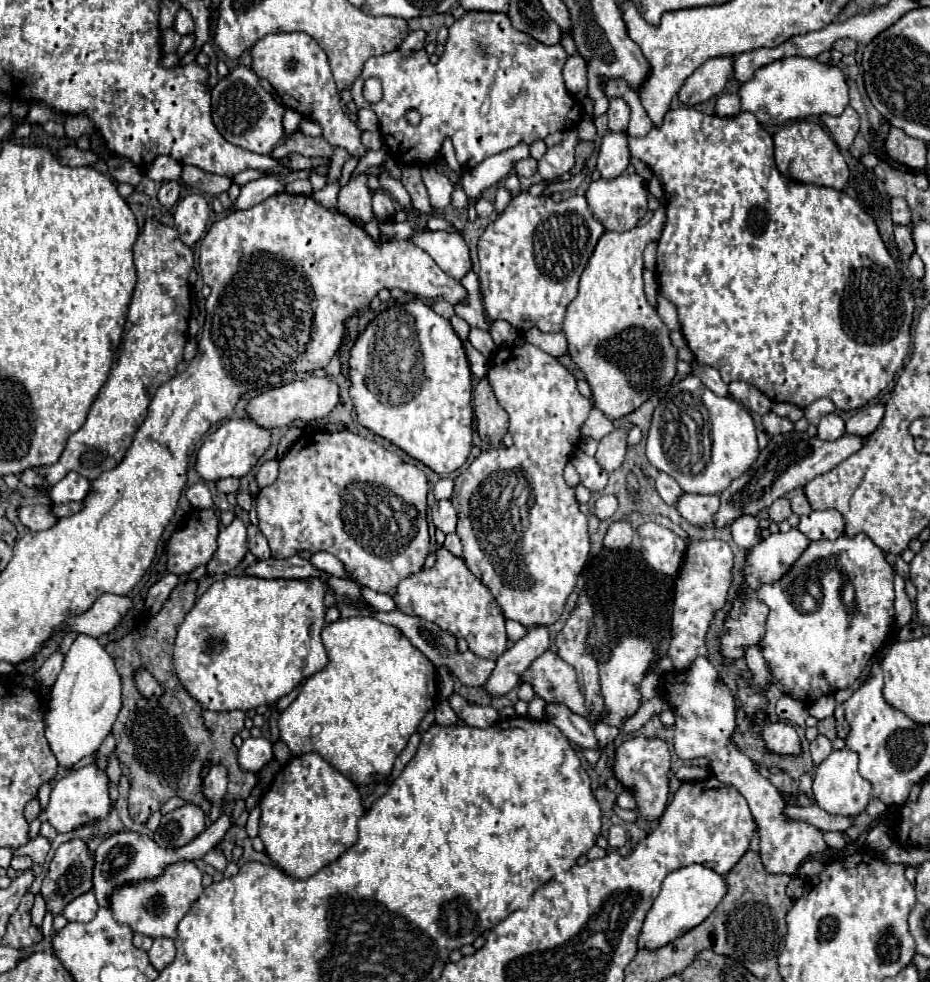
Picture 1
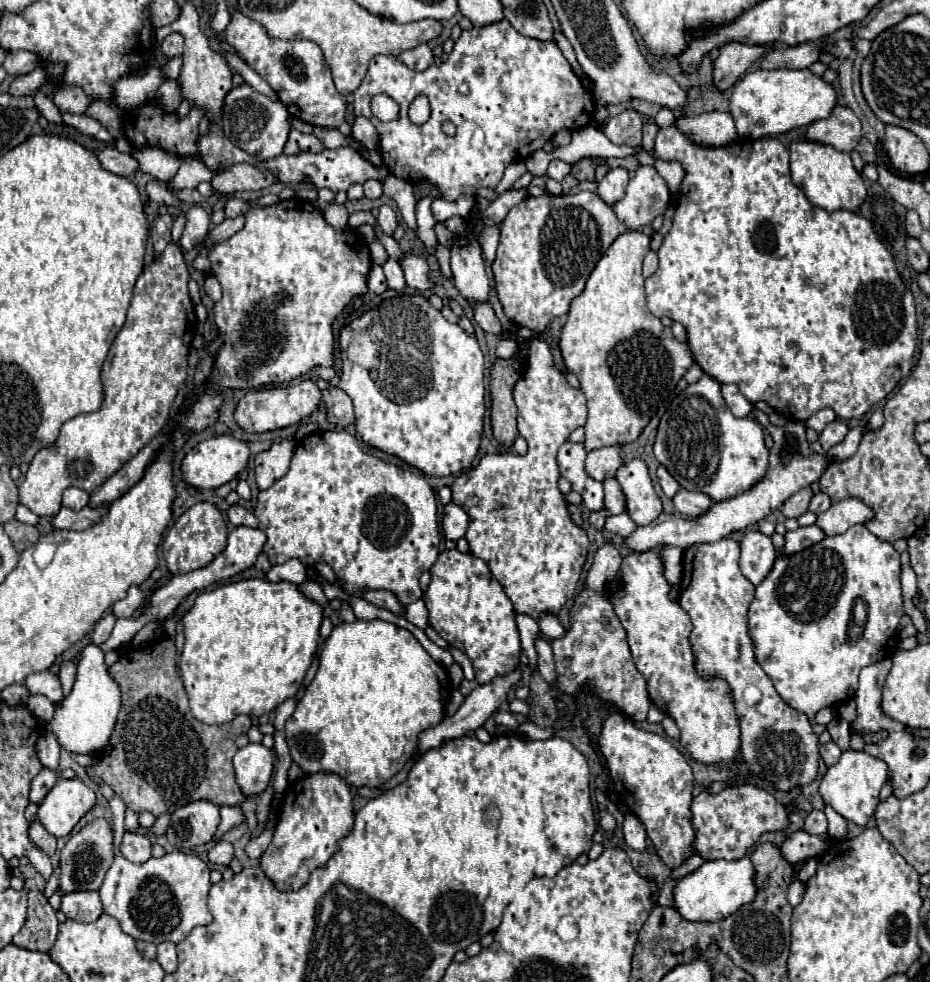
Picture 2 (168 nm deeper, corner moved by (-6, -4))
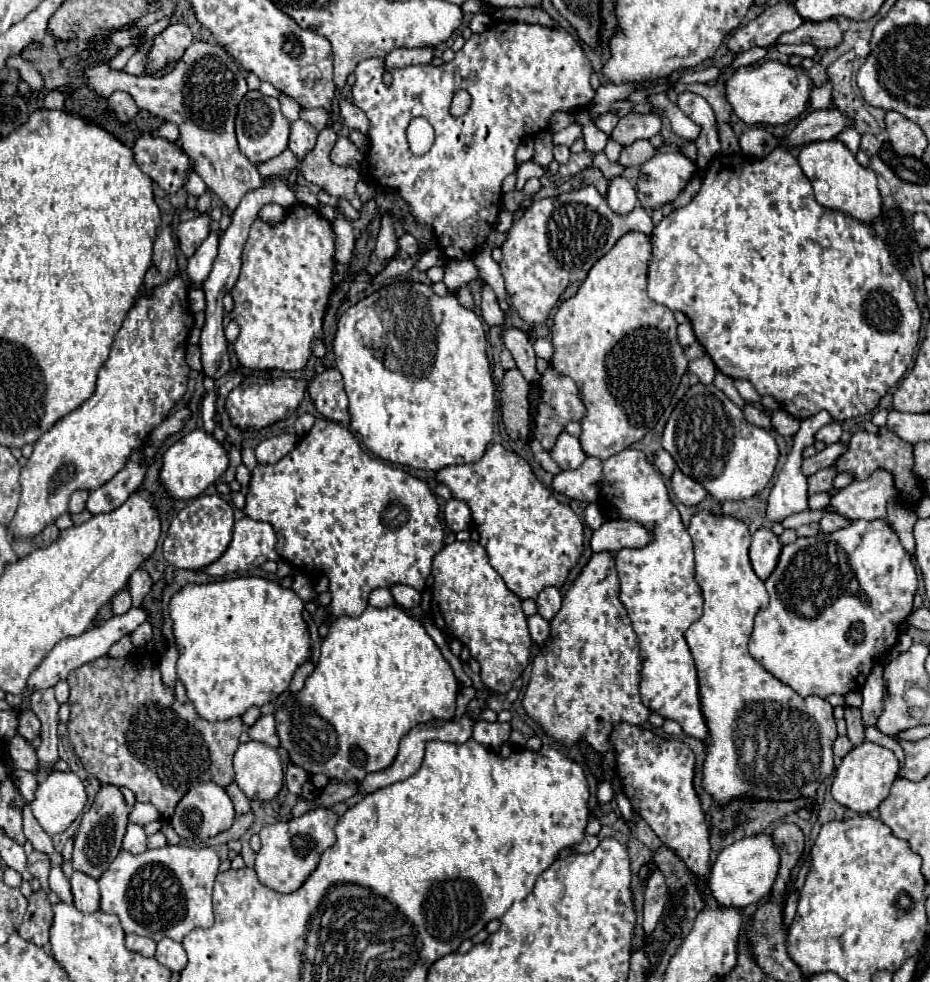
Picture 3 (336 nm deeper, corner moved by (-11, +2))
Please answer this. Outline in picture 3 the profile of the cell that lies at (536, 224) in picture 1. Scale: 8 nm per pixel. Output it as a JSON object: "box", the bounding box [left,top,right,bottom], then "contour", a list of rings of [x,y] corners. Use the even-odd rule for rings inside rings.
{"box":[500,187,652,323],"contour":[[[594,187],[536,201],[512,225],[502,245],[504,259],[500,269],[512,307],[526,323],[544,323],[570,279],[572,283],[584,281],[596,259],[606,255],[624,233],[638,231],[650,235],[652,229],[650,215],[640,205],[630,215],[620,217],[610,211],[606,199]]]}

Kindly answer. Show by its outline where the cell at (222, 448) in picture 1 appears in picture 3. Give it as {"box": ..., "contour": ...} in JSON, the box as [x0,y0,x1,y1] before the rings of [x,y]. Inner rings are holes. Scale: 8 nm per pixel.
{"box":[160,429,228,499],"contour":[[[196,429],[184,435],[180,441],[170,445],[162,455],[162,469],[160,469],[160,483],[164,491],[172,499],[192,499],[198,497],[208,485],[212,485],[228,467],[228,451],[204,431]]]}

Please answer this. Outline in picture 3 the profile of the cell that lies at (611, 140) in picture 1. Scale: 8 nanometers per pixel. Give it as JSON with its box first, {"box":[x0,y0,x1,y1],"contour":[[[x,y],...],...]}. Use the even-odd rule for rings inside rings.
{"box":[606,177,638,215],"contour":[[[614,177],[614,179],[610,181],[606,201],[608,201],[608,207],[610,207],[614,213],[626,215],[626,213],[630,213],[630,211],[636,207],[638,197],[636,197],[636,191],[634,191],[634,187],[630,185],[630,181],[626,181],[624,177]]]}

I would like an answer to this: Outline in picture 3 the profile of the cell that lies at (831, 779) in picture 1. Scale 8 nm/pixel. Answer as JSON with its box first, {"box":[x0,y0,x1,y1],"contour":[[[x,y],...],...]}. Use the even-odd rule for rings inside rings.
{"box":[832,741,900,815],"contour":[[[864,741],[862,745],[854,747],[842,759],[842,765],[836,769],[836,777],[832,783],[832,797],[840,805],[844,805],[860,815],[872,813],[888,797],[890,787],[892,787],[894,779],[898,777],[898,771],[900,771],[900,761],[896,759],[896,755],[890,749]]]}

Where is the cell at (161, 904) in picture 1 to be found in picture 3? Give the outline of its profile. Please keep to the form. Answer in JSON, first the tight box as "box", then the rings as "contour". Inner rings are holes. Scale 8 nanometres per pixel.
{"box":[98,845,220,941],"contour":[[[166,845],[140,855],[120,851],[98,879],[100,909],[114,913],[124,933],[136,933],[154,941],[164,937],[182,941],[192,929],[208,929],[214,925],[212,885],[218,875],[218,865],[220,859],[212,847],[192,849]]]}

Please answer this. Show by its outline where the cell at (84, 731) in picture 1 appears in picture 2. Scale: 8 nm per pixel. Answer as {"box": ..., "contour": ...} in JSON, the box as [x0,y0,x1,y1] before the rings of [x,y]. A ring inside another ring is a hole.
{"box":[47,611,121,757],"contour":[[[107,611],[107,615],[99,619],[99,623],[95,625],[87,645],[79,651],[73,689],[67,697],[63,697],[61,703],[55,705],[53,719],[47,725],[47,731],[51,731],[57,737],[59,745],[69,753],[97,757],[101,755],[101,751],[105,751],[105,743],[109,743],[113,735],[117,713],[121,709],[121,691],[115,679],[109,675],[109,667],[105,663],[105,653],[101,645],[105,643],[105,639],[109,639],[115,621],[117,619],[111,615],[111,611]]]}

